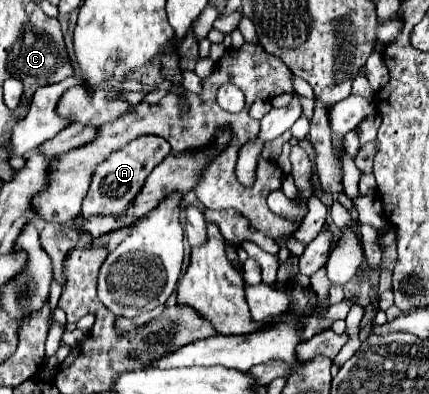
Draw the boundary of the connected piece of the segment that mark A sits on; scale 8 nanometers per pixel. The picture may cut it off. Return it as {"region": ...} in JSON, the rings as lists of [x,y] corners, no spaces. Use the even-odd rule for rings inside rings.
{"region":[[[155,135],[139,137],[131,141],[127,147],[123,147],[121,151],[115,151],[95,169],[89,193],[83,199],[81,215],[125,215],[129,203],[133,203],[133,195],[141,191],[153,167],[157,167],[157,163],[161,163],[161,159],[165,159],[167,153],[171,153],[169,143]]]}

